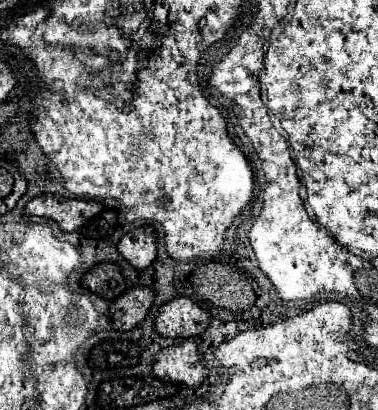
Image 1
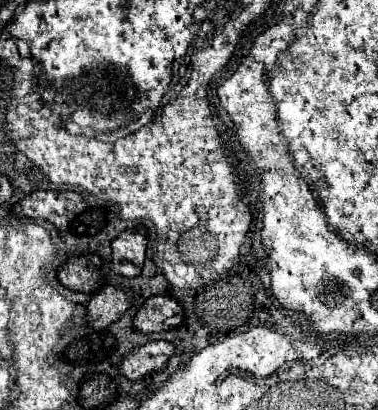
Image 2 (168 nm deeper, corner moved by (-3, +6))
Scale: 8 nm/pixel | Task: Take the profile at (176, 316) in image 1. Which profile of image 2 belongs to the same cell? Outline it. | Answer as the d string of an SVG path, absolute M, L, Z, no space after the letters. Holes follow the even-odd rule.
M152 296L146 300L146 304L140 308L140 312L134 318L136 330L142 332L162 332L168 330L166 320L170 316L182 314L182 306L170 298L170 296Z

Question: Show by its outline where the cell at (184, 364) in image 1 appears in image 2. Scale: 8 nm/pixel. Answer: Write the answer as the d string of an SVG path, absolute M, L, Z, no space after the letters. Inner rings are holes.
M158 340L144 344L138 350L132 350L126 356L126 362L122 362L122 374L130 380L142 380L150 376L152 372L162 370L168 360L174 356L176 346L168 340Z

